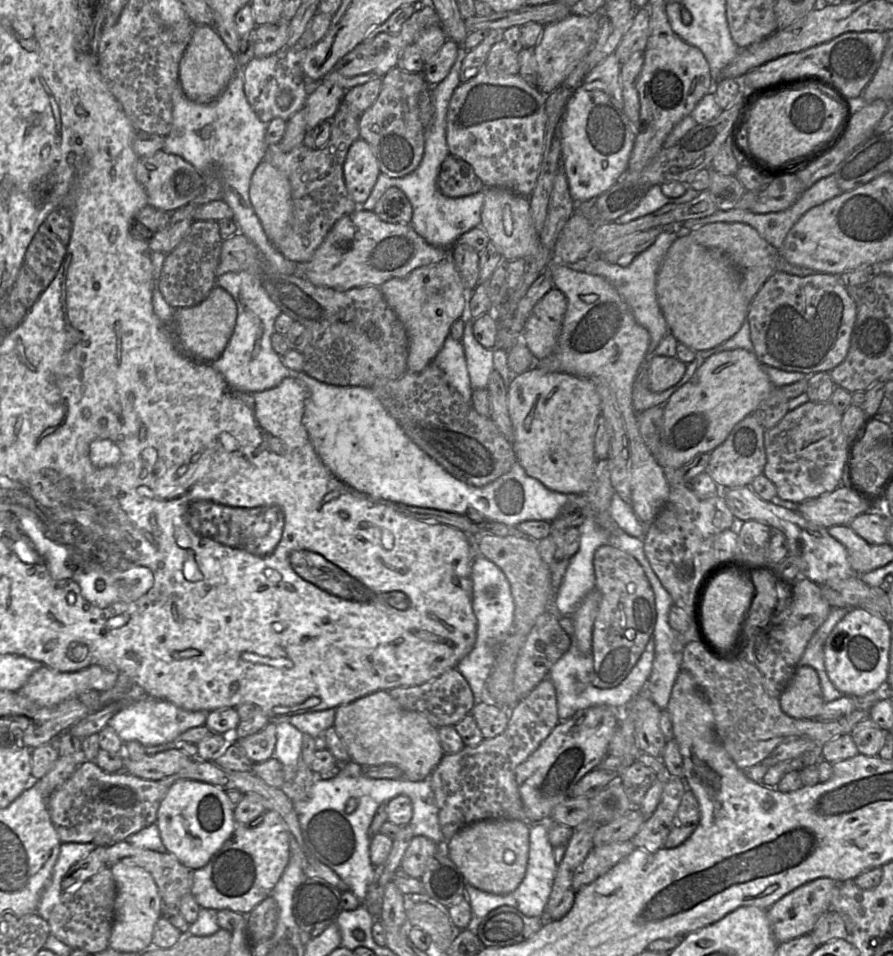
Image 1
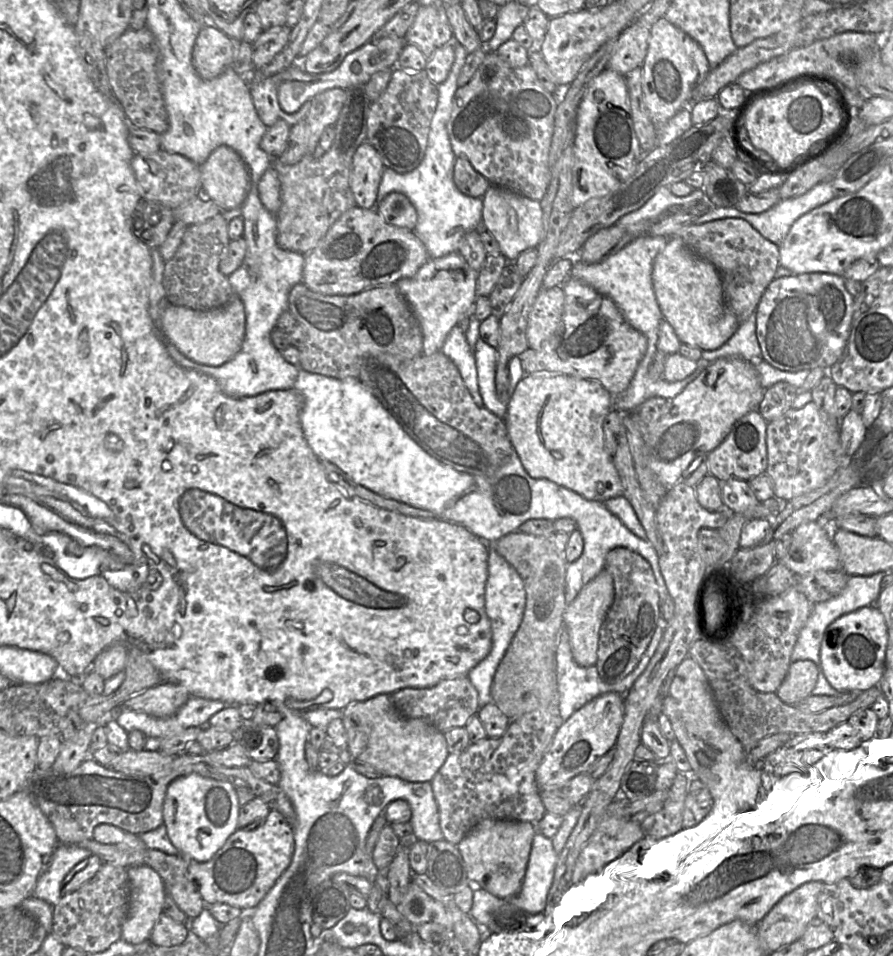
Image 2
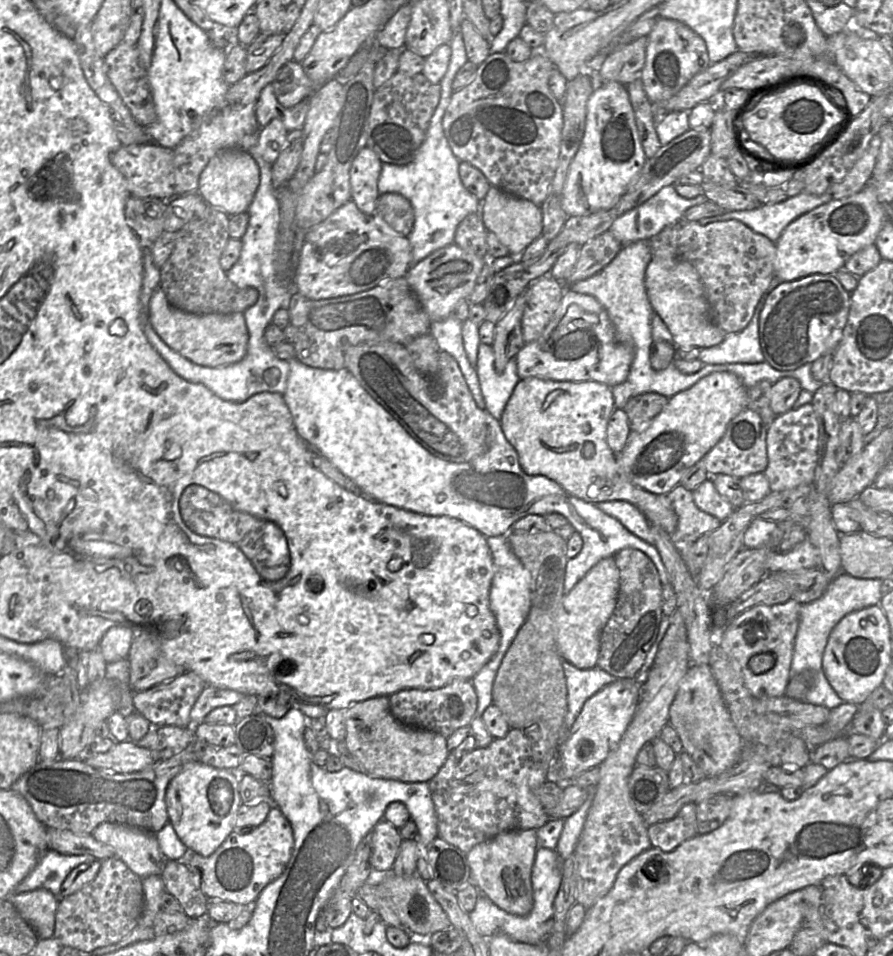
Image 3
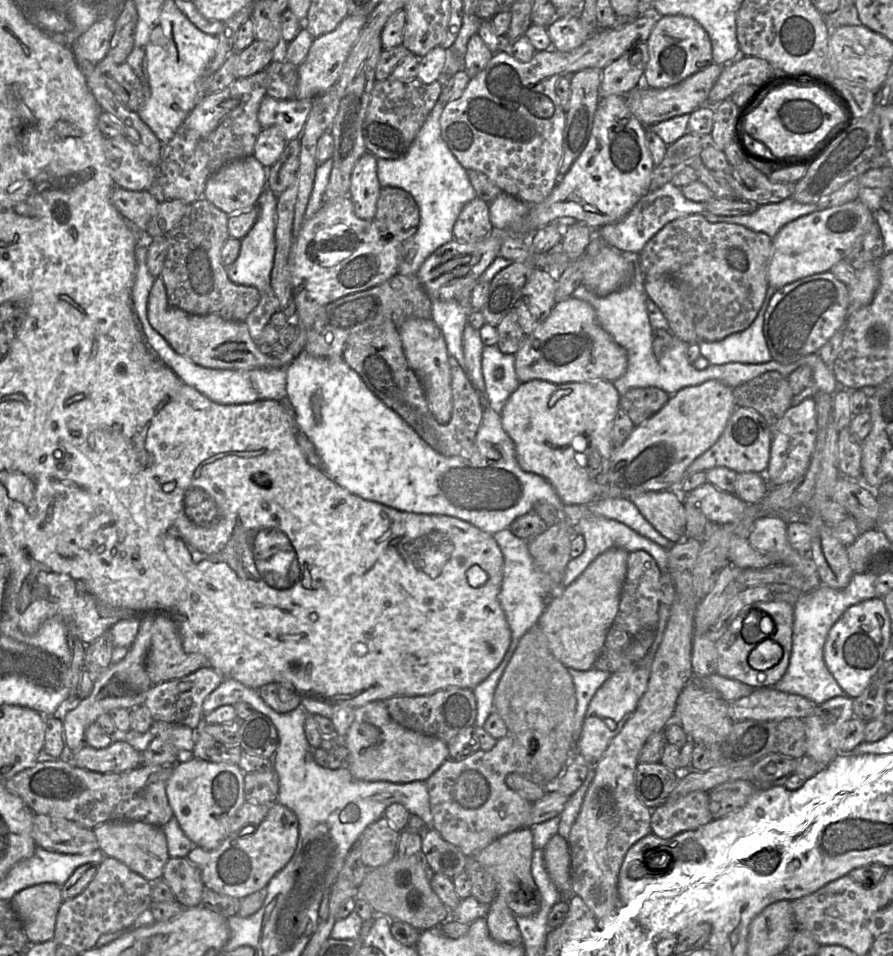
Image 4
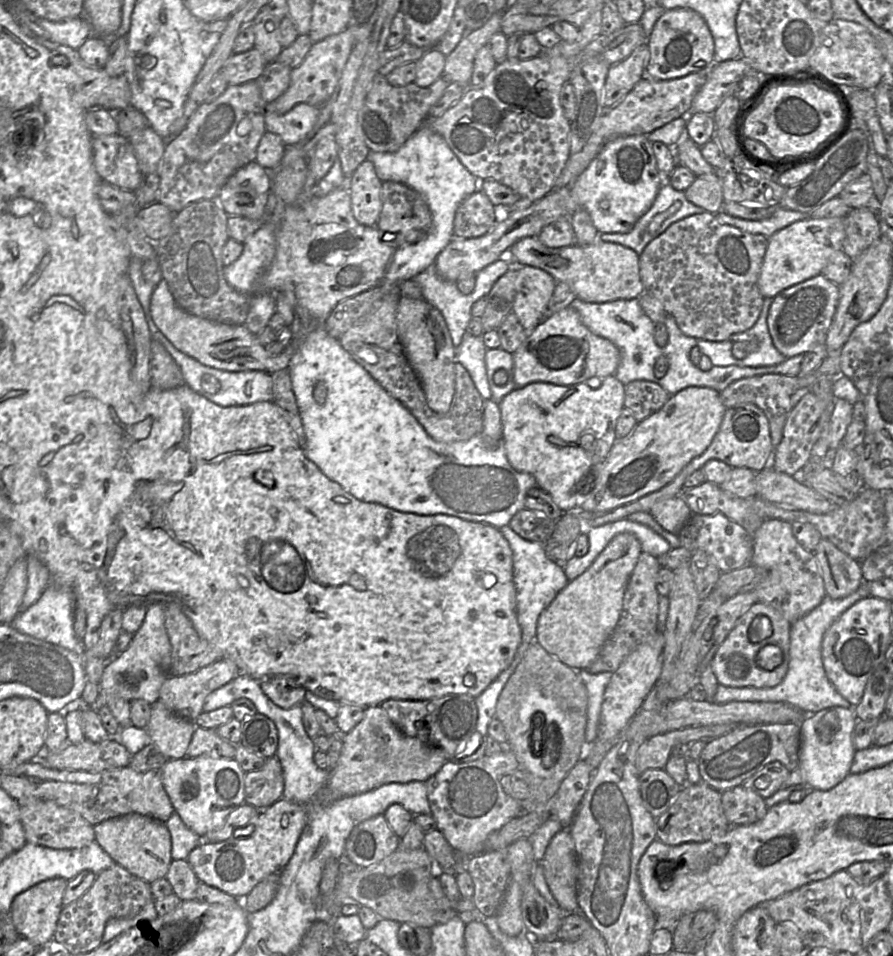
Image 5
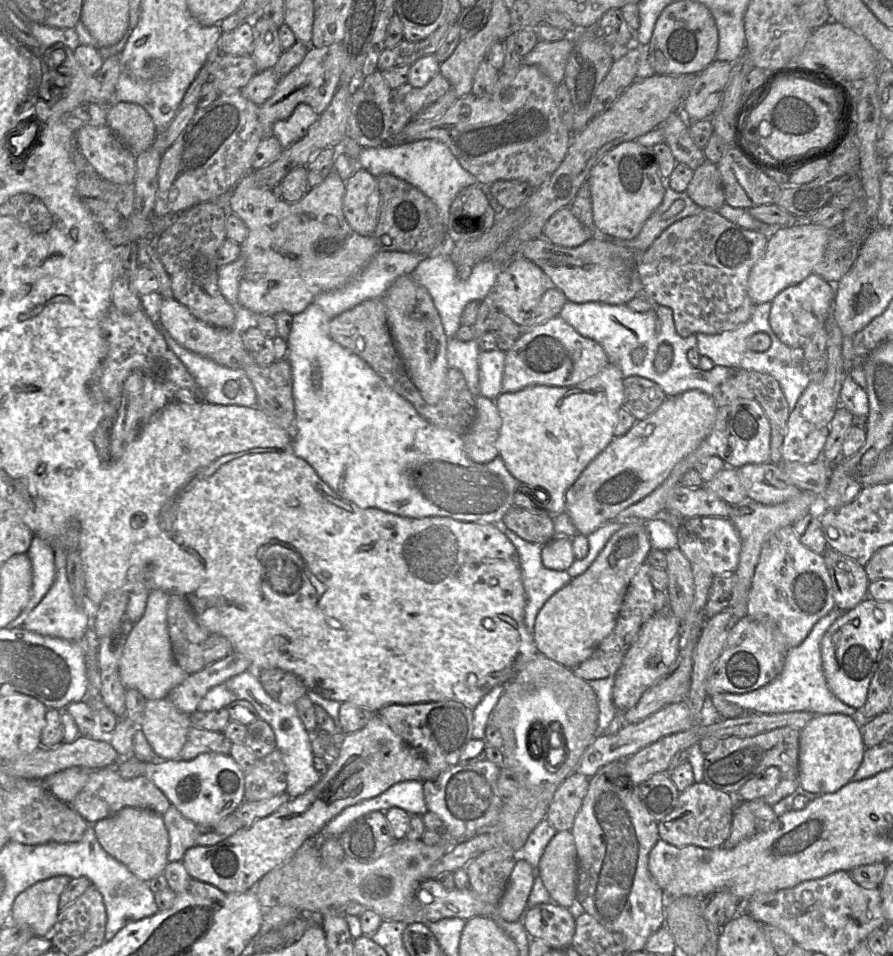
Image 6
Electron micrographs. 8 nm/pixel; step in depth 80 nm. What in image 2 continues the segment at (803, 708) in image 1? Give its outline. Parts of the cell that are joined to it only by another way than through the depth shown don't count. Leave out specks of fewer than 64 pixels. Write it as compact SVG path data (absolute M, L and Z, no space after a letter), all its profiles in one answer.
M810 662L791 664L791 678L778 691L779 699L786 705L796 706L813 695L819 682L817 667Z

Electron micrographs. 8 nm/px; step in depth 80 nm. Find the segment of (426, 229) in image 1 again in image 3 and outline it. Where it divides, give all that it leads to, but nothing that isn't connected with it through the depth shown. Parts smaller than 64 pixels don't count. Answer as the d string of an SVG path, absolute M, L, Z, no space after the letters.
M461 31L449 42L451 57L448 69L440 81L439 103L431 117L425 139L413 160L406 165L383 164L378 180L379 194L398 193L407 198L415 212L415 224L408 236L413 264L433 252L454 243L456 229L469 214L480 210L481 202L463 185L459 176L461 161L454 155L443 130L443 116L453 94L452 82L459 69L468 61Z

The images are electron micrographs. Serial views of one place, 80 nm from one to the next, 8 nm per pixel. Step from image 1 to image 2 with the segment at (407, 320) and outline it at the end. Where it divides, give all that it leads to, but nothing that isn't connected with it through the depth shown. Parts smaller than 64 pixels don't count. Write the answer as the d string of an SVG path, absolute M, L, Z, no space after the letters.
M453 252L442 257L430 258L414 276L399 279L395 283L421 327L423 355L431 355L440 351L446 337L457 325L458 320L463 315L470 314L477 298L478 273L458 252Z

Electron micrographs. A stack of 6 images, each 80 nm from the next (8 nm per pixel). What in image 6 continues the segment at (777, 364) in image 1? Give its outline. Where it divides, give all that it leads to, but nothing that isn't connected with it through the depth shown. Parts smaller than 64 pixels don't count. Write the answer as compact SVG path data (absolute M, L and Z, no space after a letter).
M811 273L801 283L780 292L771 302L769 316L769 324L779 340L790 348L803 348L832 315L835 291L833 284Z

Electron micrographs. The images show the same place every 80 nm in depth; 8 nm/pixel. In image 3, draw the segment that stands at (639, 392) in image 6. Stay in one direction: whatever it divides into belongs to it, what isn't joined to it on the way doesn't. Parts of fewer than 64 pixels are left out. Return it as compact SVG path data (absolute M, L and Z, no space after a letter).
M656 392L636 395L628 400L625 411L632 433L639 432L648 425L666 406L666 396Z

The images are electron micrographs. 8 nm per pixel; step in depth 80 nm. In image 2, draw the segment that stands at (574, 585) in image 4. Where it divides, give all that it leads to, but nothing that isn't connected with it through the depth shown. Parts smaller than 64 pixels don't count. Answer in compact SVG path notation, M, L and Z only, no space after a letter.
M605 569L585 584L577 597L567 604L563 612L563 626L568 631L574 661L583 667L595 665L597 660L599 629L614 598L613 578Z

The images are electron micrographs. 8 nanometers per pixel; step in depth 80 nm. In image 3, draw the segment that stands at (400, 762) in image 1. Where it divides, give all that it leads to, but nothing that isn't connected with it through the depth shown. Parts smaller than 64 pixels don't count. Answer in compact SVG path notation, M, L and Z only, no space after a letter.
M389 696L373 697L351 705L345 710L345 727L347 748L372 777L429 782L449 755L447 739L441 734L400 723L390 711Z

